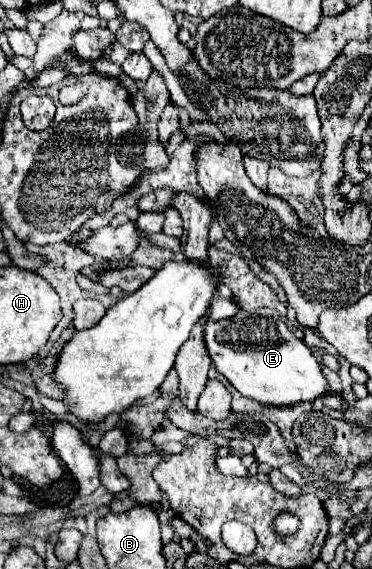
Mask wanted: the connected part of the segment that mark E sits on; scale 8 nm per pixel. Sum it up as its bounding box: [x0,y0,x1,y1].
[206,307,330,407]

